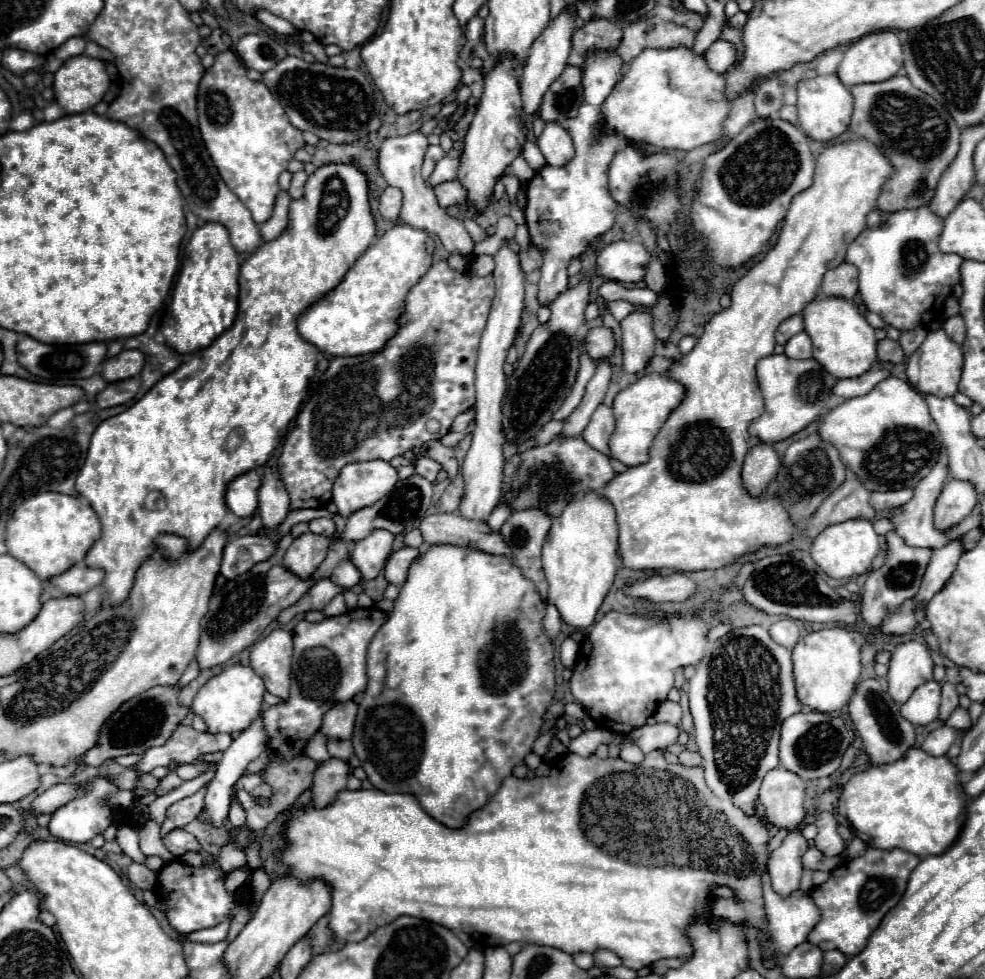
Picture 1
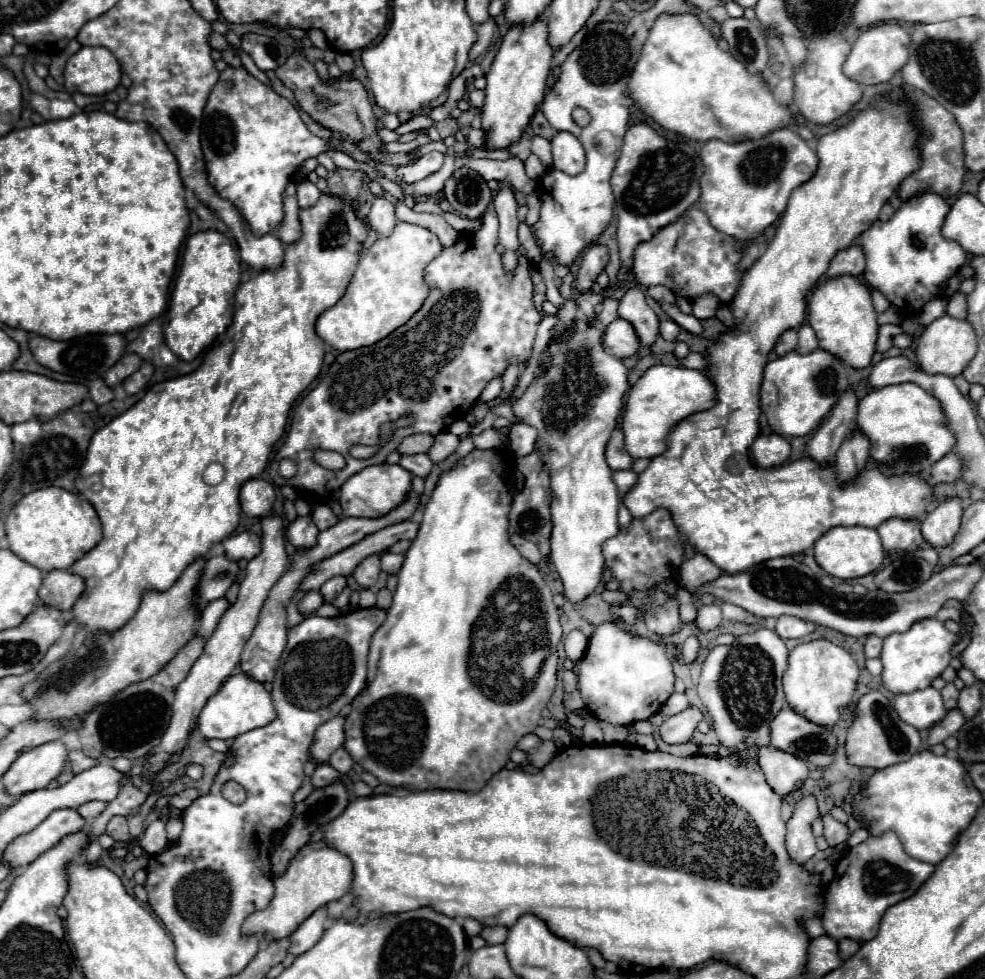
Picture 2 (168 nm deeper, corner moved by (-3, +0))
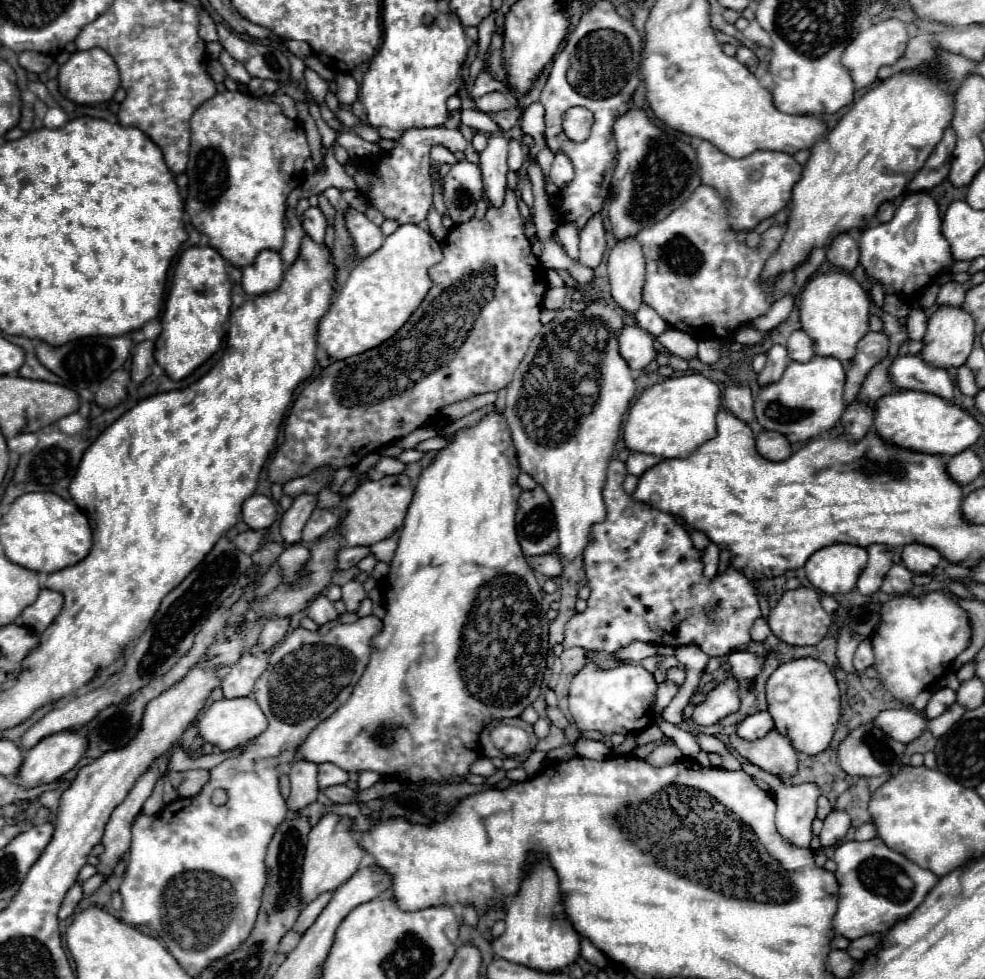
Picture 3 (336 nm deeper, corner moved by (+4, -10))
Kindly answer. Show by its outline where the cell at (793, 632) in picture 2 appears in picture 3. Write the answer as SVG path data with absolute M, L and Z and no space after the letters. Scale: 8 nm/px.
M801 588L801 590L789 590L783 592L779 602L769 614L769 628L771 632L785 644L791 646L813 646L821 642L829 632L829 614L821 606L821 594L815 588Z

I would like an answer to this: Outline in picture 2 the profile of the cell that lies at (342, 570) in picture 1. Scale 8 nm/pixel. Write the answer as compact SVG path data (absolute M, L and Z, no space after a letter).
M334 576L334 578L330 578L328 582L324 582L318 592L322 594L324 602L330 604L330 602L334 602L336 596L344 590L344 586L346 586L346 578L344 578L344 576Z

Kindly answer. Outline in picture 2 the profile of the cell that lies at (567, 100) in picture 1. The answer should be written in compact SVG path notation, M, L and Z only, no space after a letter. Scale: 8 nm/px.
M536 112L536 114L534 114L534 118L532 118L532 122L530 122L530 128L534 130L536 136L542 136L542 138L546 138L546 140L552 140L552 136L556 134L556 130L548 124L548 120L544 118L542 112Z

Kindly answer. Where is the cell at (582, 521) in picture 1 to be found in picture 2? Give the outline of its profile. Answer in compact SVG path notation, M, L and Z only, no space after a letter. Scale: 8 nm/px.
M578 316L572 326L570 334L550 338L548 346L540 358L540 374L532 380L532 384L524 390L522 396L510 402L510 408L516 416L516 422L528 424L538 430L536 448L540 450L542 466L550 474L550 488L552 488L552 552L550 560L556 566L558 578L564 584L564 596L572 602L584 600L598 584L602 584L602 570L604 570L604 556L602 544L604 540L618 534L618 490L612 480L612 470L604 460L604 448L610 440L612 428L618 424L618 416L624 406L624 394L628 390L628 376L630 370L626 364L610 356L604 346L604 326L598 318Z

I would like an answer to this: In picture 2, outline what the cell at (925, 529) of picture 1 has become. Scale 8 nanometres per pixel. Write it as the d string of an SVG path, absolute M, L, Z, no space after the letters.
M892 518L878 526L878 534L884 546L884 552L898 554L898 552L914 552L918 546L924 544L920 534L918 520L900 520Z

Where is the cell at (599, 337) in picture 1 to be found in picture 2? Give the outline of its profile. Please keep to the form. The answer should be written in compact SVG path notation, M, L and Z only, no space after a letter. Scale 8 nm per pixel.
M618 318L612 324L608 324L604 334L604 348L608 354L616 358L630 358L640 350L640 338L636 336L636 330L628 320Z

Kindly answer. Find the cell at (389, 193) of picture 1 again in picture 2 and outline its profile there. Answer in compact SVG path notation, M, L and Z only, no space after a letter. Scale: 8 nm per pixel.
M376 198L368 214L368 226L382 236L392 234L396 226L396 206L384 198Z

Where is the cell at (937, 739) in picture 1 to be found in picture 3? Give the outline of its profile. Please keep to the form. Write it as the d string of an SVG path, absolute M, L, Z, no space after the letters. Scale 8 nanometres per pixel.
M957 704L949 706L949 710L947 710L945 714L929 720L929 732L931 732L935 738L941 738L943 734L947 734L947 732L953 728L953 724L963 716L963 712L965 712L965 708L961 708L961 706L957 706Z

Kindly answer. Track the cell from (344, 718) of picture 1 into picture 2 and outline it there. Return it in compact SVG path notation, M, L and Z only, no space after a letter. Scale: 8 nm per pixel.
M332 718L316 730L310 748L310 760L314 760L316 764L326 764L332 752L338 750L342 744L344 744L344 718Z

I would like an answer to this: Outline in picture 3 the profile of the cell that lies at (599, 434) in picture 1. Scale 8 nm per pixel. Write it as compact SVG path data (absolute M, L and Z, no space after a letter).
M609 460L607 484L603 490L607 518L593 526L593 544L589 544L583 554L583 568L587 574L587 584L591 588L591 596L587 600L589 606L583 614L575 614L567 622L563 646L581 646L595 652L617 652L627 644L641 640L669 644L675 648L683 644L697 644L709 656L725 656L733 650L745 650L749 644L749 628L753 620L761 616L757 590L755 586L751 586L751 580L735 568L727 568L725 574L707 580L703 576L703 554L693 546L683 524L673 516L647 504L635 502L629 494L625 494L625 490L621 490L625 476L625 462Z

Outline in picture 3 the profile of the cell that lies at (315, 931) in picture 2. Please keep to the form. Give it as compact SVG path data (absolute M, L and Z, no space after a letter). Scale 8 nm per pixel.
M321 894L321 898L309 902L309 906L305 906L301 910L301 914L299 914L299 918L297 918L295 926L293 926L293 932L305 934L313 926L313 922L317 920L317 916L323 912L323 908L329 904L329 900L331 900L331 894Z

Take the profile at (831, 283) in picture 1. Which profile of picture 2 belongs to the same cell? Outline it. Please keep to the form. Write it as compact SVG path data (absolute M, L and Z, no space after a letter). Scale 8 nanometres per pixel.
M850 244L848 248L838 250L838 254L830 262L826 276L830 276L830 278L842 276L842 274L860 276L862 272L864 272L864 252L862 252L860 244Z

